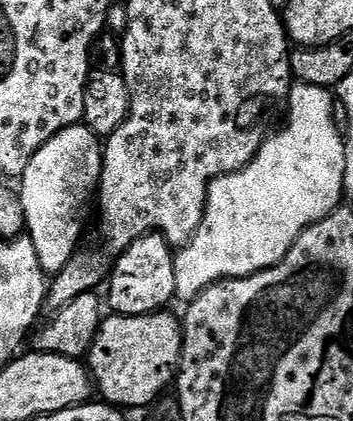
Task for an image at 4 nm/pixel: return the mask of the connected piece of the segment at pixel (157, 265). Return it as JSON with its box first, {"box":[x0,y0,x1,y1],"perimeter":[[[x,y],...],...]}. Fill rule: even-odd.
{"box":[106,234,176,318],"perimeter":[[[147,234],[138,239],[130,248],[124,251],[115,259],[116,267],[111,267],[110,277],[107,279],[108,298],[106,294],[106,306],[113,315],[129,318],[130,316],[142,316],[143,314],[155,314],[163,311],[168,301],[176,298],[176,281],[174,280],[174,261],[173,247],[168,245],[167,240],[161,234]]]}

